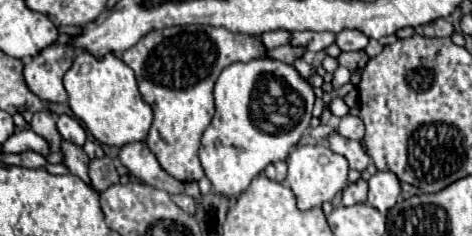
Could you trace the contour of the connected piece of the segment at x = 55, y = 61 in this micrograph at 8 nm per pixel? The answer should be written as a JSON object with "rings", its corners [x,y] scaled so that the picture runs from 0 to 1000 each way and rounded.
{"rings":[[[104,195],[87,212],[74,246],[53,263],[49,331],[57,373],[100,432],[142,432],[142,390],[133,373],[133,314],[155,263],[155,203],[146,195]]]}

